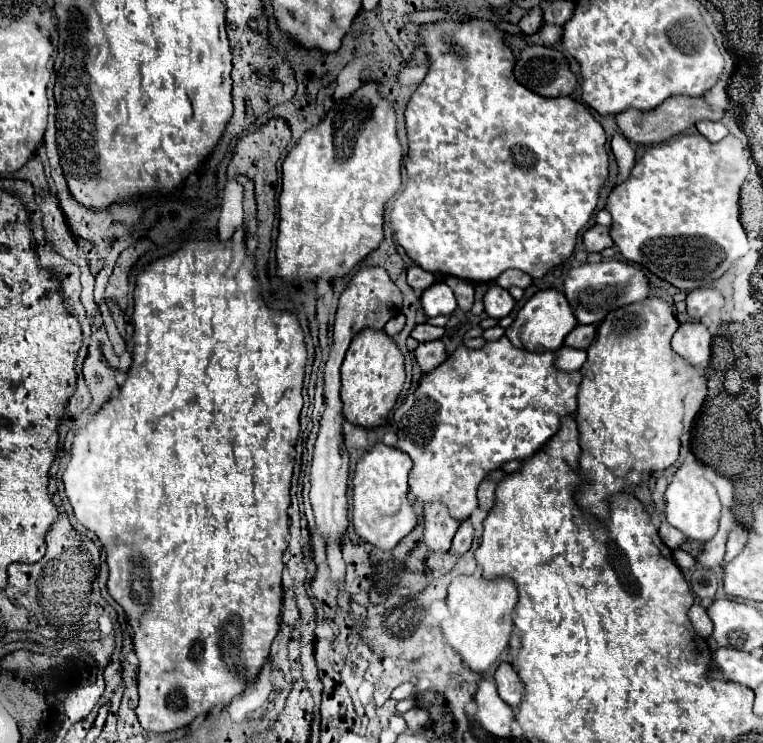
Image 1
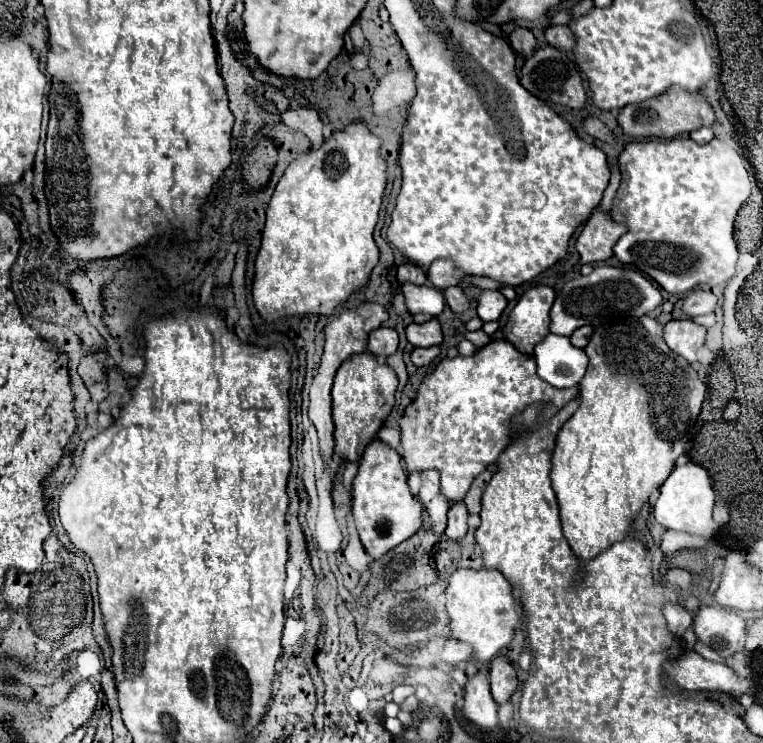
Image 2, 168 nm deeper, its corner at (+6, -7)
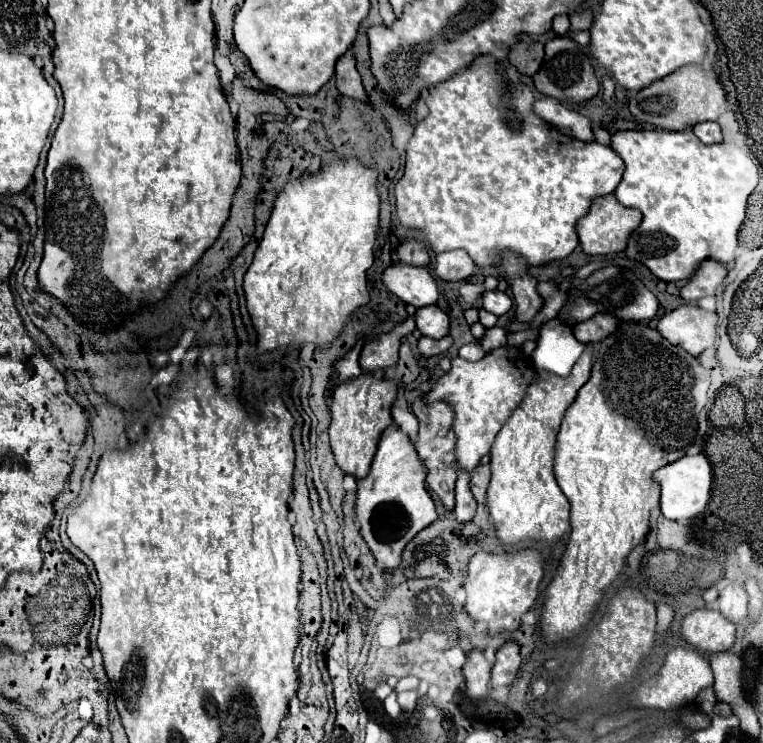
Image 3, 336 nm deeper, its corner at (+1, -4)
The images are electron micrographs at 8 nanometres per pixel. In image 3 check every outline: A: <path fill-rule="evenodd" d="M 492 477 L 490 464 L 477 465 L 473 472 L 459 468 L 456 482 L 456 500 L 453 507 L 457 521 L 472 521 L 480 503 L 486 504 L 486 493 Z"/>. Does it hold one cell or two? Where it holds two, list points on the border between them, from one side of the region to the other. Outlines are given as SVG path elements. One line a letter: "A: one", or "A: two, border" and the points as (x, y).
A: two, border (472, 472), (469, 479), (469, 488), (477, 504)

